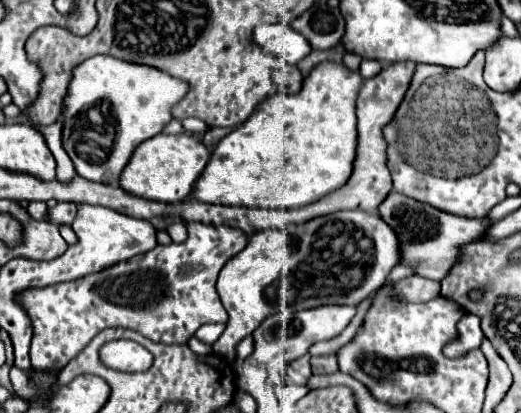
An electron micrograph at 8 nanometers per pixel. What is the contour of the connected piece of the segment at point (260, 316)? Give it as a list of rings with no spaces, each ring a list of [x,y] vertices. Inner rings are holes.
[[[336,211],[330,215],[314,217],[302,225],[288,225],[288,229],[284,231],[264,229],[252,233],[246,249],[236,257],[232,257],[218,275],[216,289],[230,319],[226,323],[222,337],[212,345],[212,350],[227,360],[234,360],[236,345],[246,335],[252,334],[266,317],[270,317],[270,313],[278,311],[278,307],[282,305],[282,291],[286,291],[288,287],[292,287],[292,303],[300,303],[300,309],[312,309],[320,305],[360,305],[370,293],[374,293],[384,285],[390,271],[400,263],[400,259],[402,259],[402,243],[398,241],[398,235],[394,235],[394,229],[390,229],[390,225],[386,225],[386,221],[382,221],[378,213],[368,211]],[[296,233],[298,247],[290,237]]]

